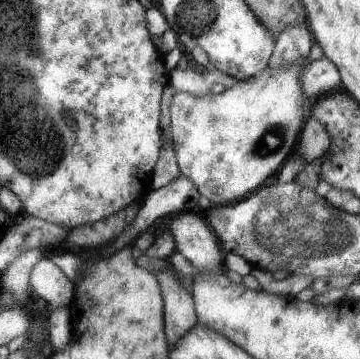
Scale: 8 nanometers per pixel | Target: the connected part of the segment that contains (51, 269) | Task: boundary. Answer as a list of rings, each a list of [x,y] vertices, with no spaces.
[[[43,256],[29,275],[31,290],[46,301],[49,309],[69,306],[74,282],[52,260]]]

